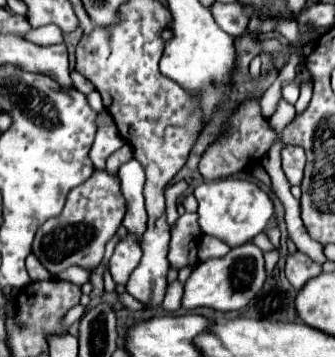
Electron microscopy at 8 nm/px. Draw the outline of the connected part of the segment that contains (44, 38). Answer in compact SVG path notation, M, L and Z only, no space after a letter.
M54 25L30 29L26 33L26 41L36 43L36 45L56 45L56 43L62 43L62 31L58 31L58 27Z

